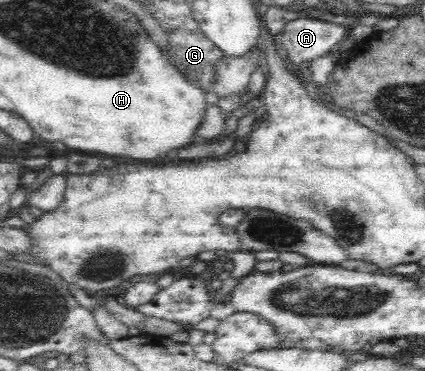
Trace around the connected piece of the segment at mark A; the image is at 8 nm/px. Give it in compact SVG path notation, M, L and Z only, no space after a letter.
M291 17L282 30L282 45L300 70L306 62L336 50L337 44L349 35L349 29L317 18Z

